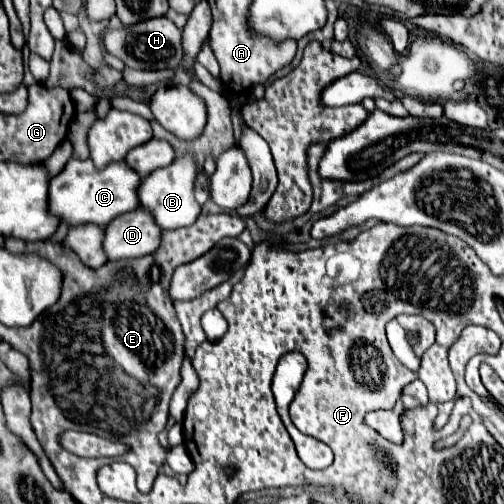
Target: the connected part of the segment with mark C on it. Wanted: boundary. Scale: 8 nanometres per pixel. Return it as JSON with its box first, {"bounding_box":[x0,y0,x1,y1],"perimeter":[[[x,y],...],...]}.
{"bounding_box":[50,158,142,228],"perimeter":[[[72,158],[68,160],[66,168],[50,182],[50,210],[70,226],[90,222],[106,228],[108,222],[112,222],[112,218],[132,212],[140,206],[138,200],[140,182],[142,178],[138,176],[138,172],[132,170],[126,162],[110,162],[106,164],[106,168],[98,170],[90,158],[88,160]]]}

